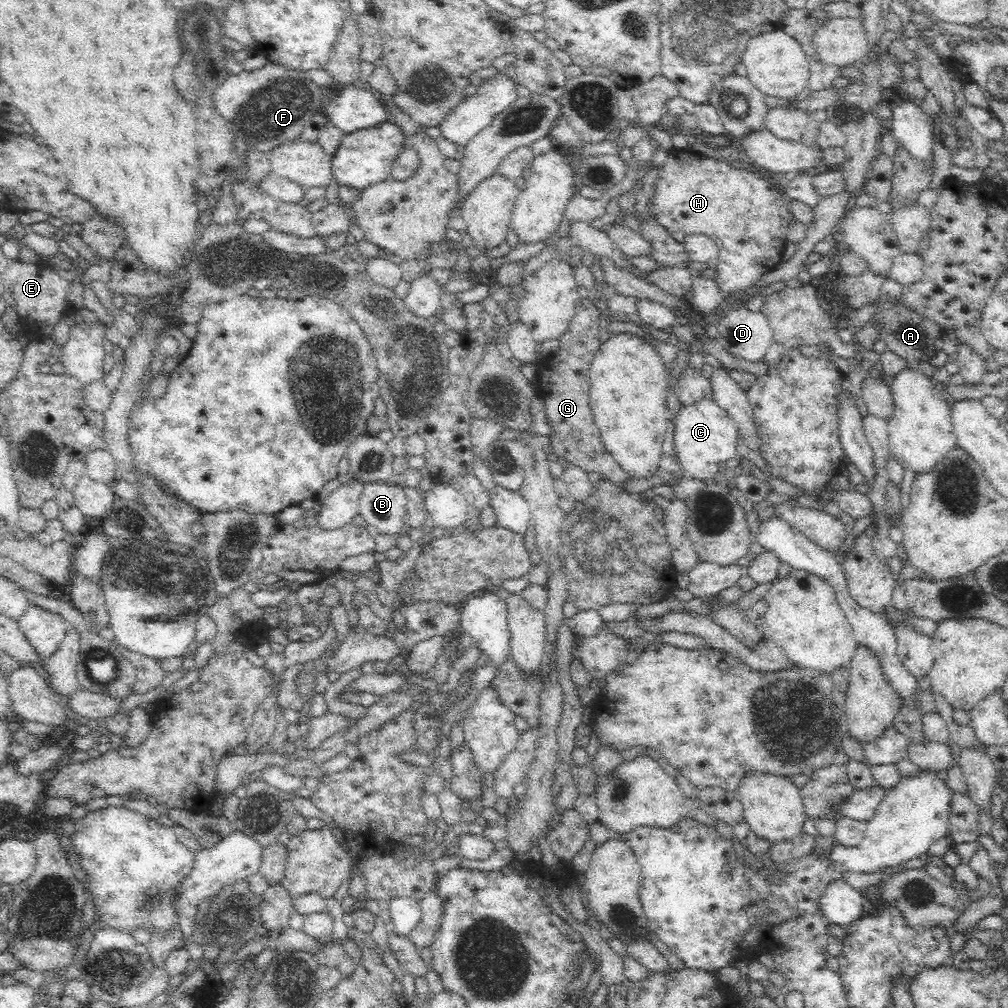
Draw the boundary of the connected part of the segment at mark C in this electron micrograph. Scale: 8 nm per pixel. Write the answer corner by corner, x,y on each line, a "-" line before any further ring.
700,400
697,404
682,405
674,420
674,454
684,476
711,482
728,460
737,457
737,425
713,400

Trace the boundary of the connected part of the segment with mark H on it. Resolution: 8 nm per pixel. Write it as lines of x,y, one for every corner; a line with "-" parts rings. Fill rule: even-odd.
670,152
667,156
667,159
660,164
656,165
658,168
658,175
655,179
655,182
652,184
654,193
649,198
648,201
648,211
647,214
652,220
655,220
656,223
662,225
665,228
668,228
670,231
680,231
685,235
696,234
696,235
706,235
708,238
712,239
718,247
718,256
713,259
710,264
712,270
715,271
715,279
718,283
718,289
722,293
723,297
736,296
741,291
746,291
752,289
756,286
757,282
774,266
776,266
776,261
780,261
780,258
785,250
785,246
788,243
786,238
786,230
790,223
794,222
793,215
790,213
789,203
786,197
784,196
784,190
776,182
770,183
769,180
756,175
756,172
745,170
739,170
732,168
728,162
724,162
720,159
706,157
704,155
692,154
691,152

